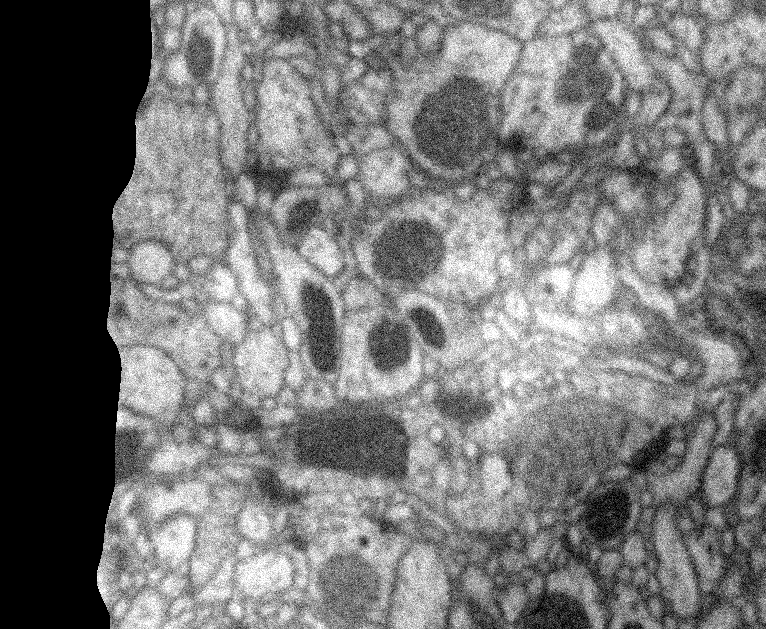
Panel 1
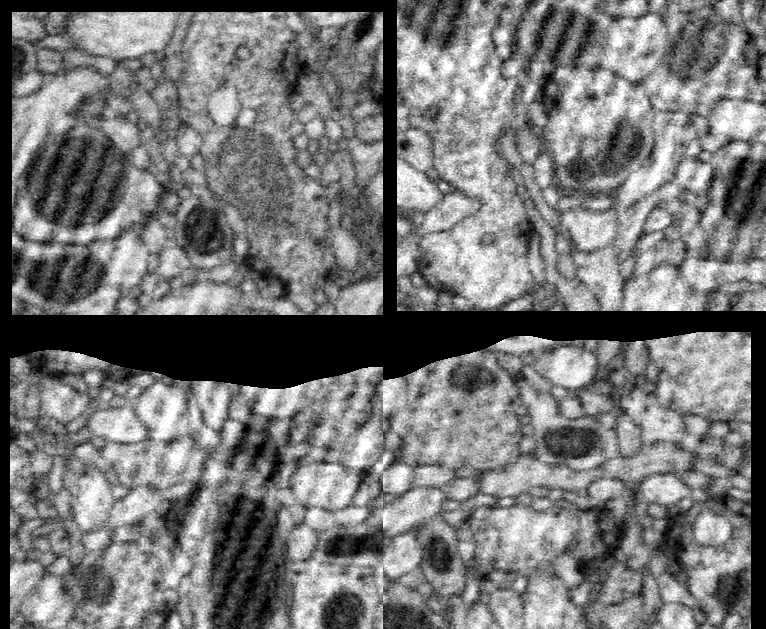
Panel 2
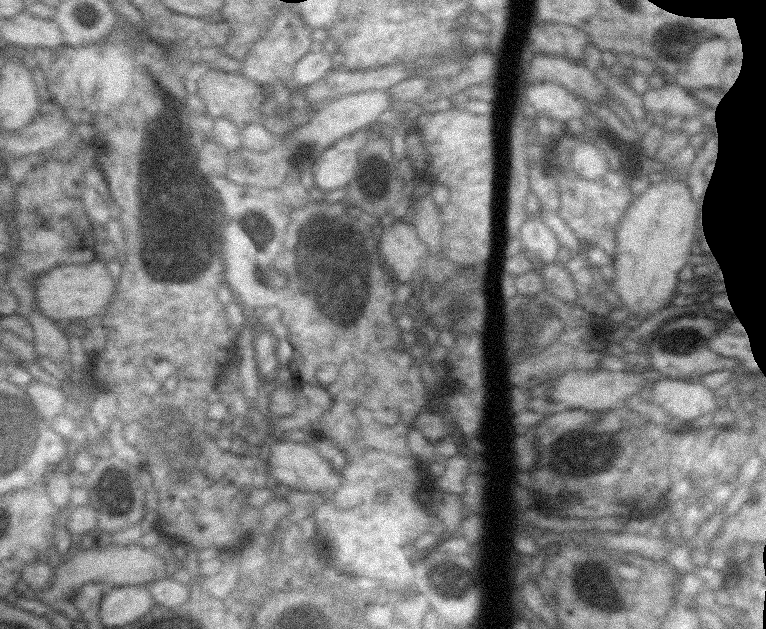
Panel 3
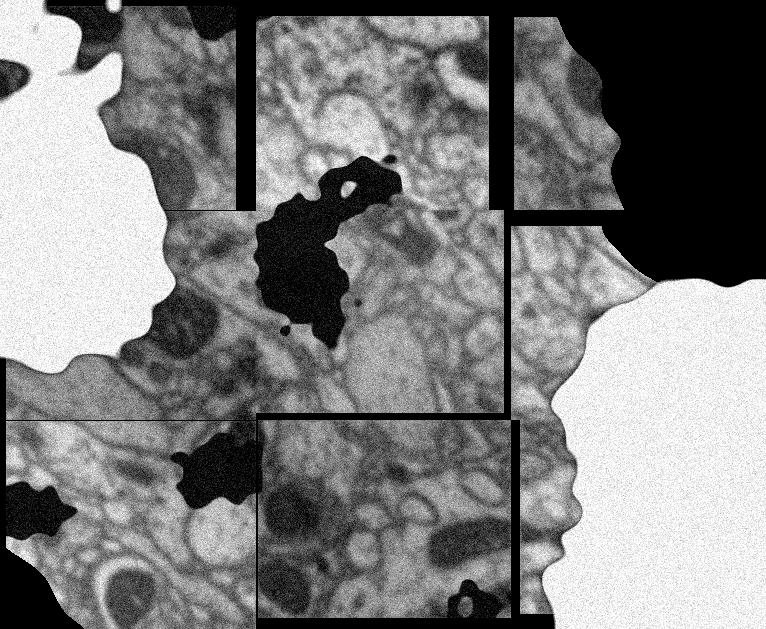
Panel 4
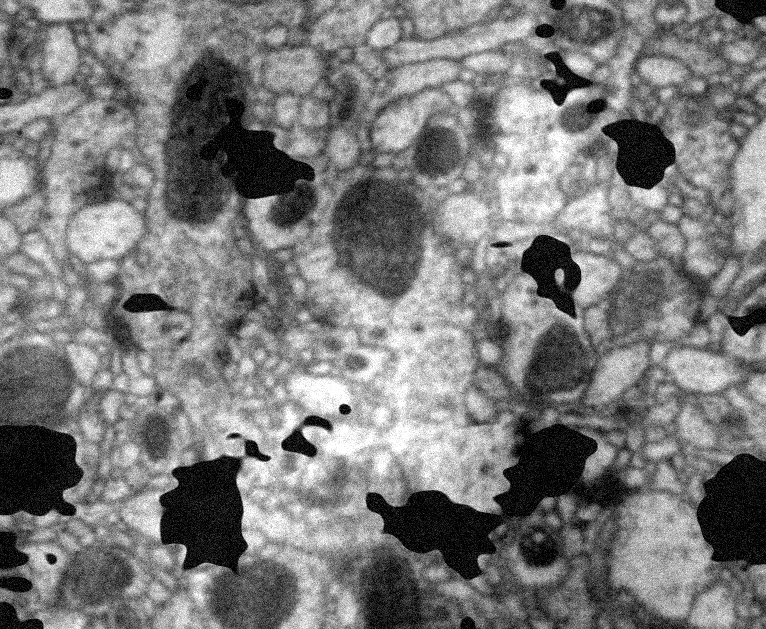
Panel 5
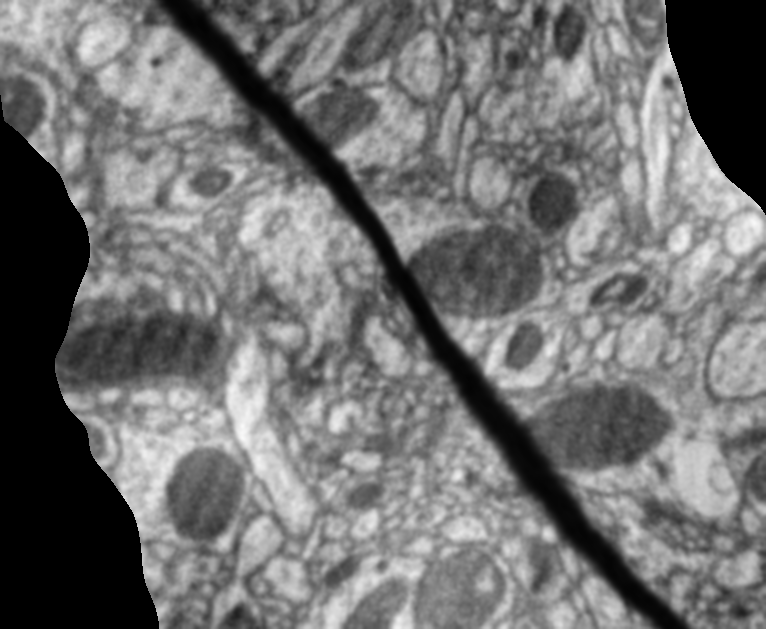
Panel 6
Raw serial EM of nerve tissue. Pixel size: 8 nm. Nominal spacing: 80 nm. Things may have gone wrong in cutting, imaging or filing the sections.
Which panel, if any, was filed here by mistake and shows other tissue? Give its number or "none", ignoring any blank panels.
4

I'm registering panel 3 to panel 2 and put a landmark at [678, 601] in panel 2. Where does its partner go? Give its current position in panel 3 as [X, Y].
[550, 231]

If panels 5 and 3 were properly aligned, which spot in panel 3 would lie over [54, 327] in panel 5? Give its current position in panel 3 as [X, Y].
[23, 372]

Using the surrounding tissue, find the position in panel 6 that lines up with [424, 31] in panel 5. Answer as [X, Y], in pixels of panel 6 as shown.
[675, 200]

